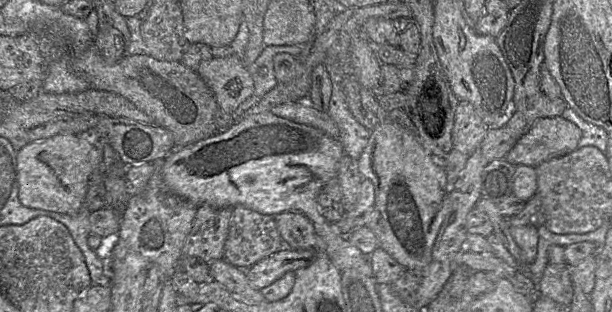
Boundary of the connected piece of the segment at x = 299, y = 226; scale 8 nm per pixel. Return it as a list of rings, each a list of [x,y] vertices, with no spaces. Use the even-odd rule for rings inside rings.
[[[283,212],[274,216],[284,245],[292,249],[316,249],[318,238],[312,222],[302,213]]]

